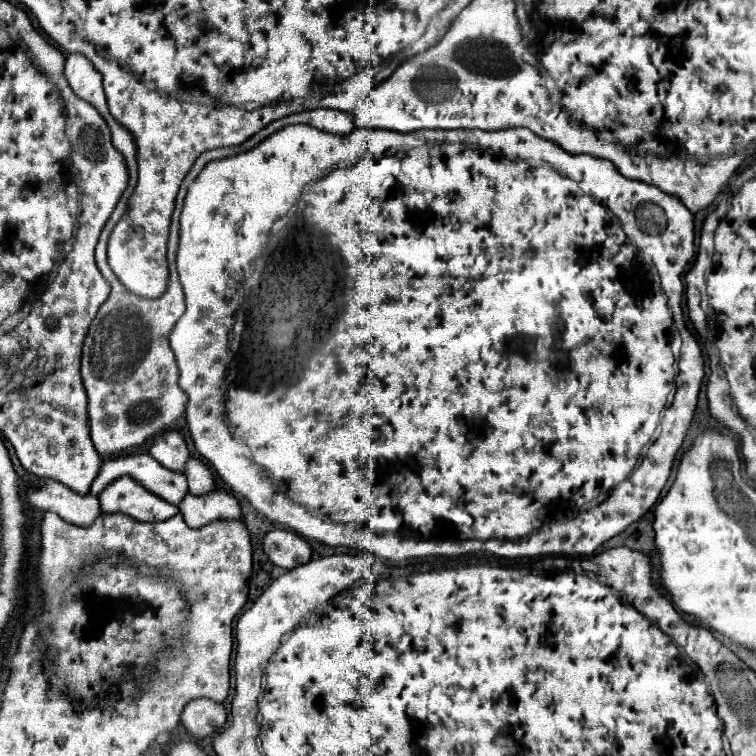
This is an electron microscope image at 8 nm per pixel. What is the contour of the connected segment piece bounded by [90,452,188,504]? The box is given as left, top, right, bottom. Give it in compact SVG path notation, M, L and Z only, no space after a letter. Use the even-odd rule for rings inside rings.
M138 452L104 460L100 466L100 474L90 486L90 494L98 496L104 486L108 486L120 476L132 476L134 480L144 484L144 488L172 504L180 504L180 500L188 492L186 476L182 472L174 472L160 466L160 462L156 462L148 452Z

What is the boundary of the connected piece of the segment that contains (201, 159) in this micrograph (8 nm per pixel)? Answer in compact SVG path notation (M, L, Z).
M320 108L320 110L306 110L300 114L292 114L286 118L280 118L272 124L268 124L264 130L248 138L240 146L232 148L218 148L208 150L198 156L190 172L186 174L178 198L176 208L172 214L172 226L170 226L170 240L168 240L168 268L170 268L170 282L168 290L154 300L138 298L130 294L120 280L114 276L106 262L106 242L104 242L104 230L100 234L100 242L96 246L96 264L102 272L102 276L110 282L112 292L108 300L100 306L96 318L90 324L86 342L84 342L84 354L82 354L82 380L88 394L88 418L90 418L90 438L96 446L96 450L102 456L114 456L126 452L126 448L136 448L148 442L148 438L154 438L162 434L164 430L170 430L176 426L178 418L184 416L186 408L186 394L178 386L178 368L174 352L168 344L168 336L174 328L174 322L184 314L184 292L178 280L176 272L176 248L178 248L178 218L182 212L182 202L186 196L188 186L194 182L194 178L200 174L200 170L212 162L226 156L236 156L240 152L246 152L266 140L270 134L290 126L290 124L308 124L324 132L332 134L350 134L354 130L352 114Z

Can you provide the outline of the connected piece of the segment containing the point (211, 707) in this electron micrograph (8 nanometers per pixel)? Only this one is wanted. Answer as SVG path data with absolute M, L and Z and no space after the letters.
M200 698L192 700L182 712L182 726L194 738L206 738L226 724L226 710L222 704Z

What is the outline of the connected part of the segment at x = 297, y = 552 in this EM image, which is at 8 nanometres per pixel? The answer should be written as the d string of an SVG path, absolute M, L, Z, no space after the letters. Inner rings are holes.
M270 530L264 540L264 554L272 564L292 570L310 560L310 544L292 530Z

